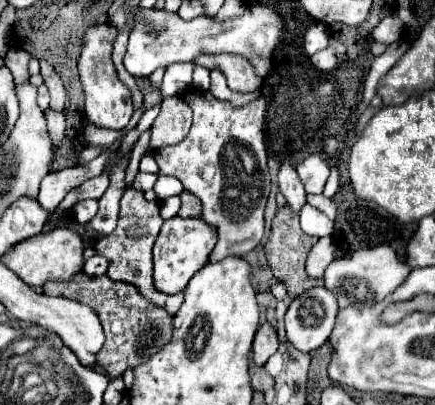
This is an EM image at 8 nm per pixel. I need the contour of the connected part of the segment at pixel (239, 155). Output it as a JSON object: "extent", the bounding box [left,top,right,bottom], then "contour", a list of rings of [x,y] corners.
{"extent":[155,89,271,261],"contour":[[[195,89],[185,99],[193,109],[193,127],[179,145],[155,151],[155,161],[163,175],[177,177],[187,191],[201,199],[201,217],[217,227],[219,241],[209,261],[219,261],[229,255],[243,257],[259,245],[265,233],[263,211],[271,189],[263,131],[265,99],[259,95],[243,107],[235,107],[229,101],[213,97],[209,91]]]}

